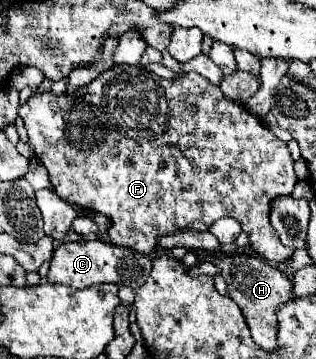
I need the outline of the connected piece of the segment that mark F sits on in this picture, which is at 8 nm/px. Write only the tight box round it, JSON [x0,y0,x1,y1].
[19,65,297,263]

